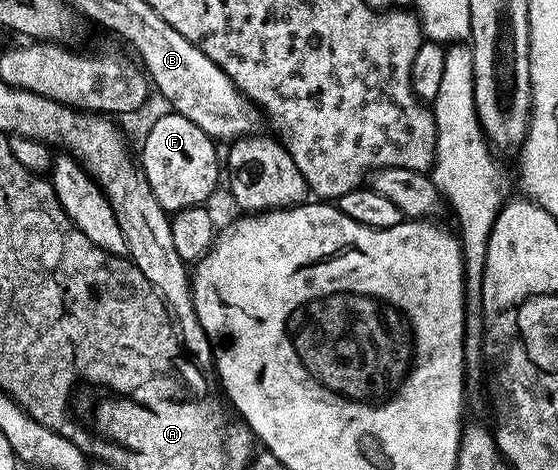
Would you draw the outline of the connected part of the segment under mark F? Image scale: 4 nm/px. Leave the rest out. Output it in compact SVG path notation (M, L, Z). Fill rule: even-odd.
M176 113L161 115L149 127L145 135L145 144L139 151L139 162L155 193L155 201L163 209L176 213L188 207L199 207L208 204L213 190L217 187L217 178L222 178L223 167L217 164L218 144L187 117Z

